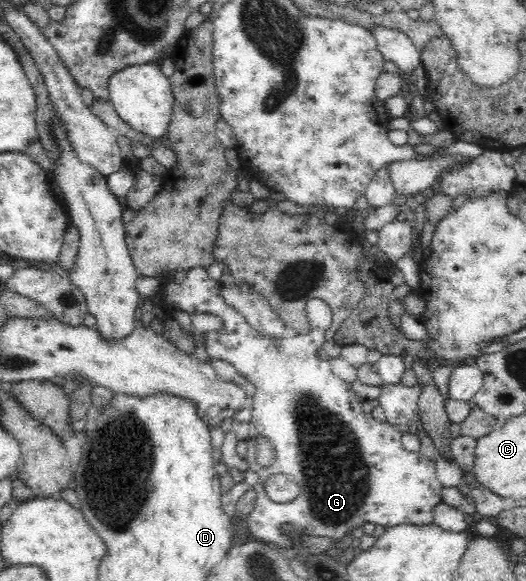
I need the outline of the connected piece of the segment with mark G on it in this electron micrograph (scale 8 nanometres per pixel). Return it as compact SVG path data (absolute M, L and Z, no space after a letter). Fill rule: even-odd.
M193 268L187 271L185 281L176 286L171 277L161 291L165 293L164 310L167 315L173 315L176 310L185 310L191 315L196 312L207 312L218 324L218 331L210 331L206 335L206 352L213 360L229 362L238 374L246 376L257 388L251 400L252 417L248 422L248 450L244 460L248 468L257 472L258 483L254 486L257 491L255 508L251 509L245 518L249 533L273 548L295 548L293 539L284 539L279 526L288 522L297 527L302 535L311 537L323 536L333 542L340 542L346 535L351 534L369 522L375 526L393 528L398 524L411 523L425 525L433 523L433 508L441 503L441 490L444 486L436 477L435 463L419 454L409 452L401 443L402 434L390 427L388 422L381 423L371 417L371 413L363 410L363 401L350 388L350 384L339 379L331 371L331 363L320 360L316 355L317 348L325 343L327 328L331 328L331 318L325 316L325 326L313 328L311 334L295 336L292 339L277 339L259 335L240 312L221 299L222 286L209 278L207 268ZM264 436L275 448L275 462L271 466L259 466L256 459L255 440ZM272 474L285 474L300 486L300 493L292 501L277 503L271 501L265 492L265 481Z

